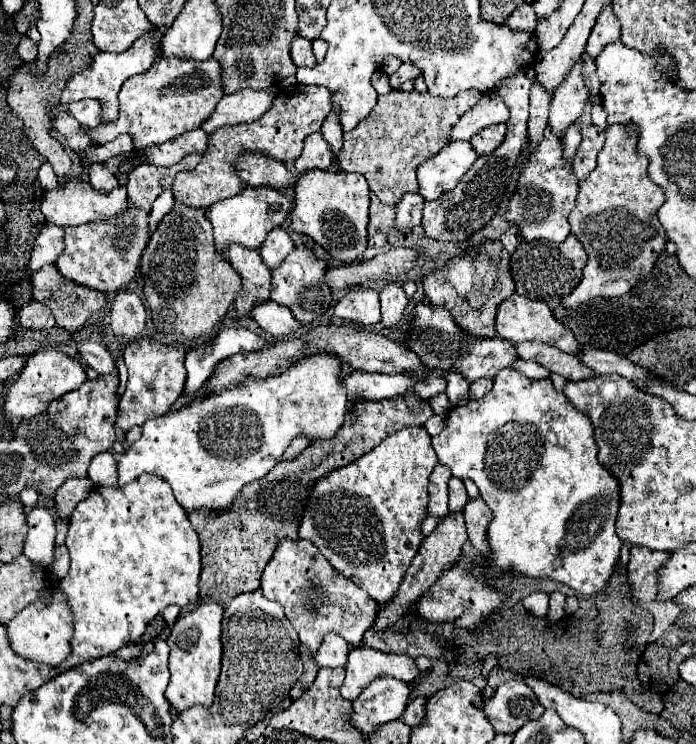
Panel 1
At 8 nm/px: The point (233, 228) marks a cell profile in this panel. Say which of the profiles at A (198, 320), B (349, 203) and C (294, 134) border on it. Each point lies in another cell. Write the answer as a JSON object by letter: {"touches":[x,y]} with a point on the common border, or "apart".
{"A":{"touches":[213,233]},"B":{"touches":[290,209]},"C":{"touches":[227,197]}}

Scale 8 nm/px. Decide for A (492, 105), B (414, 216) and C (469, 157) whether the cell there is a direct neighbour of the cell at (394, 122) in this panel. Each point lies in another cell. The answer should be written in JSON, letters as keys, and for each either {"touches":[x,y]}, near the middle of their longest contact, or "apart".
{"A":{"touches":[463,115]},"B":{"touches":[403,195]},"C":{"touches":[424,161]}}

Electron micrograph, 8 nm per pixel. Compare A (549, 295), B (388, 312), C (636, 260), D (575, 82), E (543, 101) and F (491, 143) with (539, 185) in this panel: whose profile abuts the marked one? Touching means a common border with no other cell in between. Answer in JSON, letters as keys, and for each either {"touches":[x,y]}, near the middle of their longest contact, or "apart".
{"A":{"touches":[545,239]},"B":"apart","C":{"touches":[573,207]},"D":{"touches":[552,132]},"E":{"touches":[540,140]},"F":"apart"}

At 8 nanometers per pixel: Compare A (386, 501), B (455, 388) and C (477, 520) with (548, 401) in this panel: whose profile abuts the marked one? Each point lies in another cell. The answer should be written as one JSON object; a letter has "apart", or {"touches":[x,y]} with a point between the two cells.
{"A":{"touches":[434,450]},"B":{"touches":[461,405]},"C":{"touches":[488,525]}}

